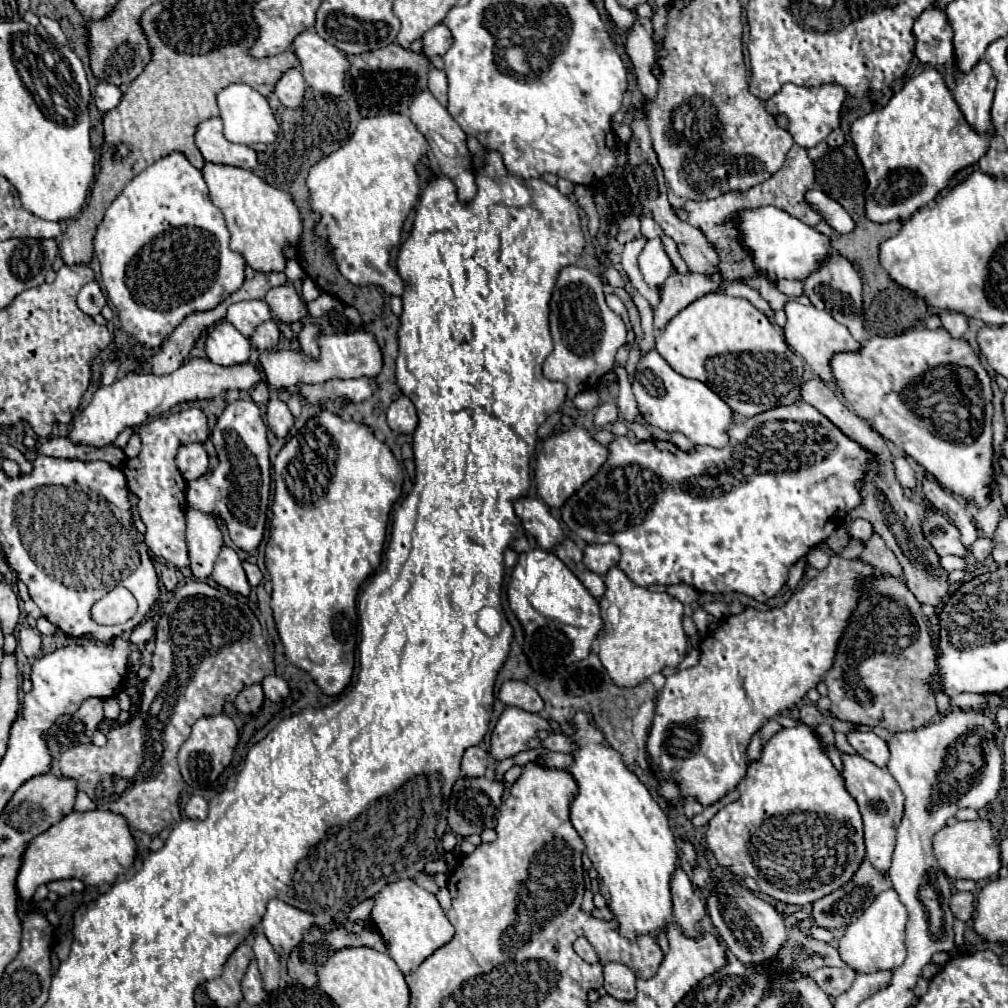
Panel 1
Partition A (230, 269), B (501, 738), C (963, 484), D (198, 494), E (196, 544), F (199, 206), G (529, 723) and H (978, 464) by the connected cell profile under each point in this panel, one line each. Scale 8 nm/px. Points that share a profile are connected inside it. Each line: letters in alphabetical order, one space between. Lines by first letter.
A F
B G
C H
D
E

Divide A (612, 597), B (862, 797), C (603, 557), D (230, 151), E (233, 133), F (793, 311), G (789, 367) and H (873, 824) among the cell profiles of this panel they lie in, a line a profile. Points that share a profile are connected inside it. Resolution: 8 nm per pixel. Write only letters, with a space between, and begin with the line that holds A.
A
B H
C
D
E
F
G

